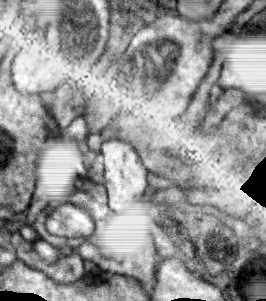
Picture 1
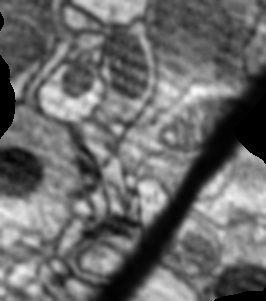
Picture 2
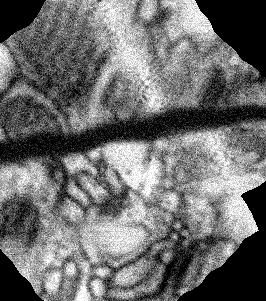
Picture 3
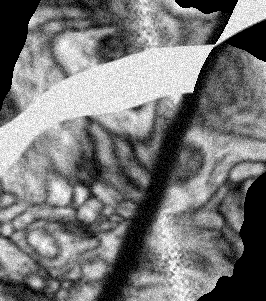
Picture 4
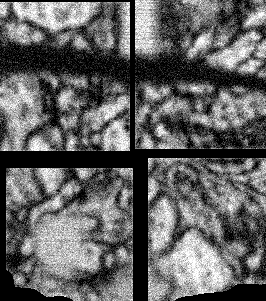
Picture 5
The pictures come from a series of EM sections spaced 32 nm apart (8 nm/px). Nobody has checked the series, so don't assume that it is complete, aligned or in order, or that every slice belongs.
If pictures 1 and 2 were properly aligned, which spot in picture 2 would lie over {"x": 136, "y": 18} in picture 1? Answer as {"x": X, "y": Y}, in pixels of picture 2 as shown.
{"x": 189, "y": 64}

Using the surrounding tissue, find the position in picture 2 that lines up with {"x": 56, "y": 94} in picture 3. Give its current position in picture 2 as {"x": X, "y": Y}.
{"x": 159, "y": 57}

